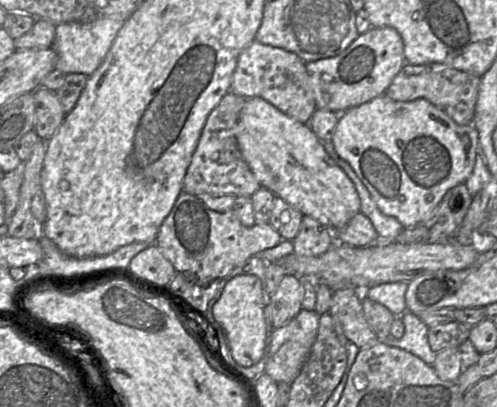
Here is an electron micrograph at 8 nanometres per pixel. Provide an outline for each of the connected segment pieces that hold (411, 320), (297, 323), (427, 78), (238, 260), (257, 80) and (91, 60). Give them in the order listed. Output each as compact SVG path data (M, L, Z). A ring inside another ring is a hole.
M406 311L400 315L405 332L402 338L395 339L388 337L385 342L387 345L397 347L419 357L426 364L432 366L435 361L436 353L432 351L428 342L429 326L426 325L417 315Z
M301 309L296 317L285 325L273 331L269 349L269 357L265 366L265 373L276 382L291 384L300 373L313 343L316 340L320 315L316 311Z
M406 63L385 91L395 101L426 99L444 111L459 125L473 124L481 77L441 63L413 65Z
M182 192L160 226L155 245L177 273L197 285L207 285L216 279L223 279L249 258L274 248L282 240L268 223L245 227L232 210L213 211L197 196Z
M254 40L239 55L230 92L245 97L261 97L288 117L309 124L316 111L306 63L295 53Z
M99 16L90 23L71 21L57 25L51 46L57 54L55 69L65 74L83 73L90 76L103 62L126 20Z

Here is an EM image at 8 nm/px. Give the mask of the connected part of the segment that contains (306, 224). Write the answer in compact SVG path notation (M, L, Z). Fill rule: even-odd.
M304 216L300 230L292 241L297 256L316 257L338 244L334 233L317 220Z

